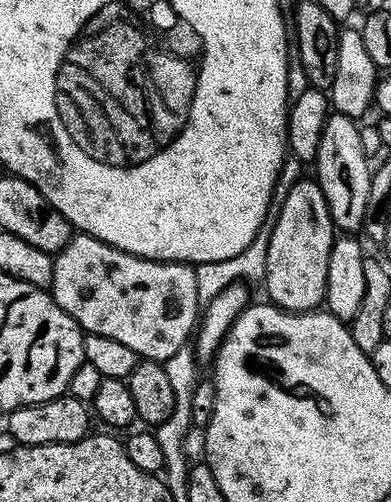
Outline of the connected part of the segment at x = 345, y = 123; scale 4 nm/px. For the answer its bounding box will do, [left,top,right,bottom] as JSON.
[314,114,372,233]

